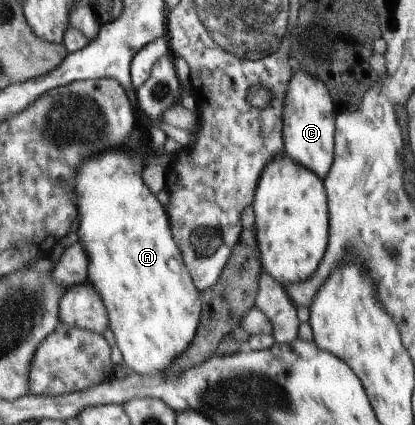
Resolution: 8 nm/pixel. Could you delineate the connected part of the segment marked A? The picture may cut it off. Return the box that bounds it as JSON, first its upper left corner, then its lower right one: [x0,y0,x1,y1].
[73,125,201,376]

